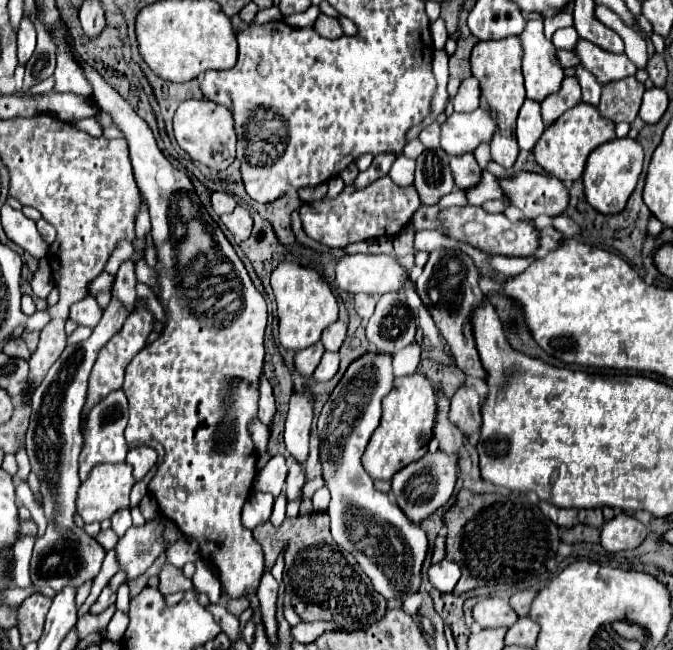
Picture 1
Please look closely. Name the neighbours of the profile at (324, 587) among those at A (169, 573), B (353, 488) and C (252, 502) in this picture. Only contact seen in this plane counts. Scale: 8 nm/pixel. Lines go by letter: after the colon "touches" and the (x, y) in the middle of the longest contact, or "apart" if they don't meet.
A: apart
B: touches (354, 559)
C: touches (260, 524)

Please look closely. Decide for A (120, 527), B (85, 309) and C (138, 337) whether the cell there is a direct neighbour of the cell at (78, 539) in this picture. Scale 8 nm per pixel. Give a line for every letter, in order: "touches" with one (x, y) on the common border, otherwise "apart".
A: apart
B: touches (99, 321)
C: touches (96, 360)

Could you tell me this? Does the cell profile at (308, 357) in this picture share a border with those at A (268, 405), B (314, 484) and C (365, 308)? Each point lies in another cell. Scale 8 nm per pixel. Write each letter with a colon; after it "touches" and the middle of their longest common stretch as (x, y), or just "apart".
A: apart
B: apart
C: apart

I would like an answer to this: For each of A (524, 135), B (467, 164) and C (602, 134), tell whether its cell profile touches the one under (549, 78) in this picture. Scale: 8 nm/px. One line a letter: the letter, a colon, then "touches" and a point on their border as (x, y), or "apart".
A: touches (533, 99)
B: apart
C: apart

